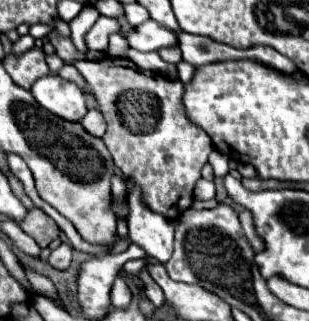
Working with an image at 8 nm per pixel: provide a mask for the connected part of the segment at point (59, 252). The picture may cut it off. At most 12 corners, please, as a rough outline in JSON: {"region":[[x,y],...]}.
{"region":[[61,244],[47,262],[57,270],[69,268],[71,246]]}

